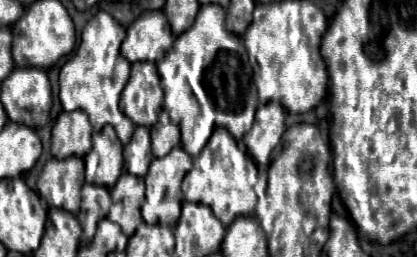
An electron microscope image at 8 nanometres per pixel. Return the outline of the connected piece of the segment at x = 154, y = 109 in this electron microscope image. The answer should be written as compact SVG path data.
M132 63L130 79L122 91L122 111L142 127L152 127L162 109L164 91L154 63Z

